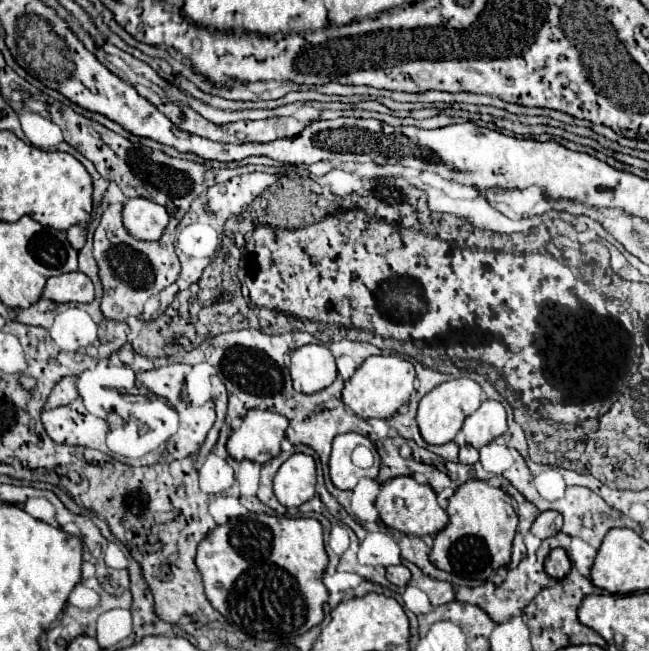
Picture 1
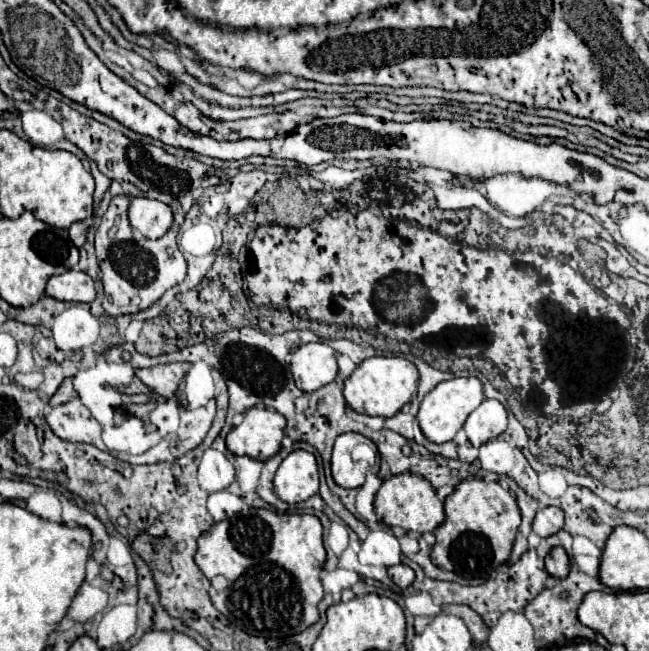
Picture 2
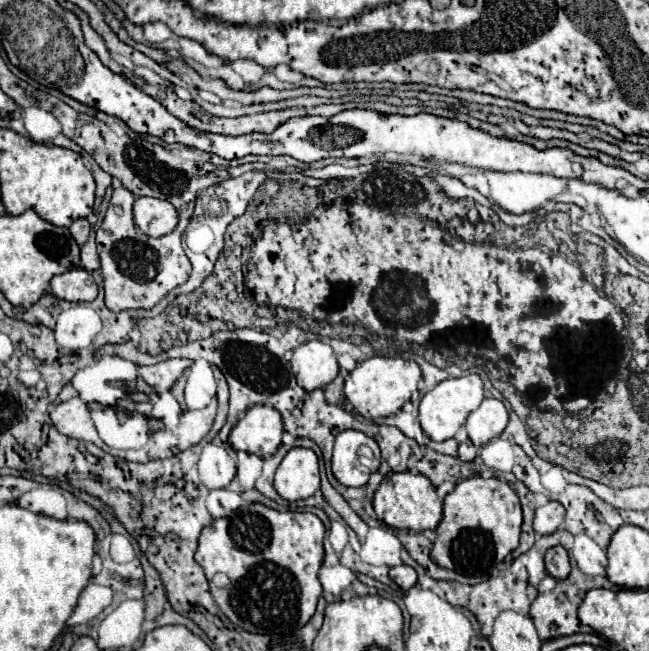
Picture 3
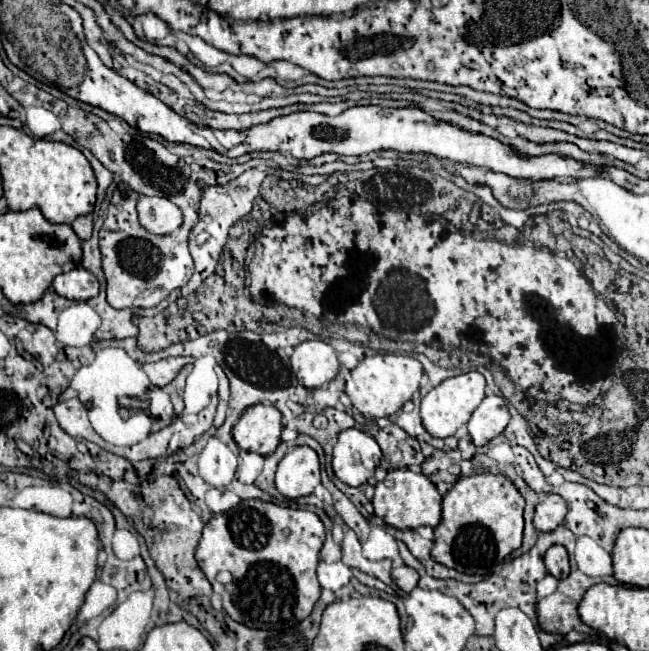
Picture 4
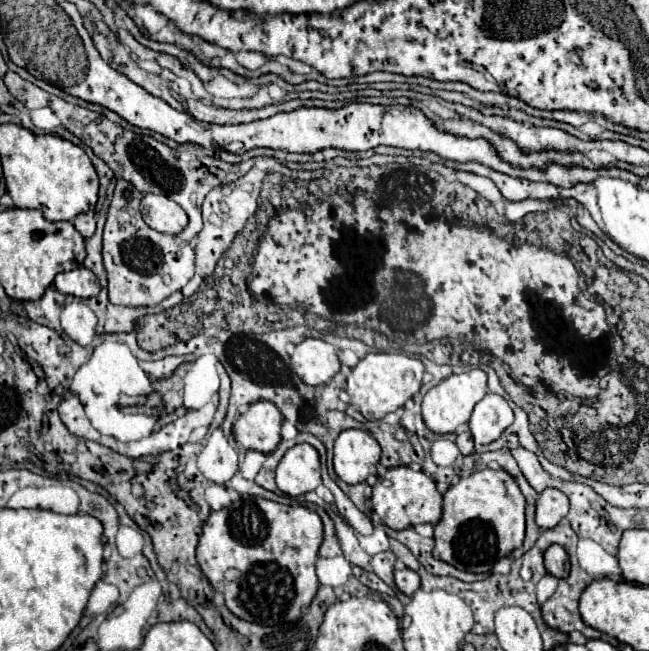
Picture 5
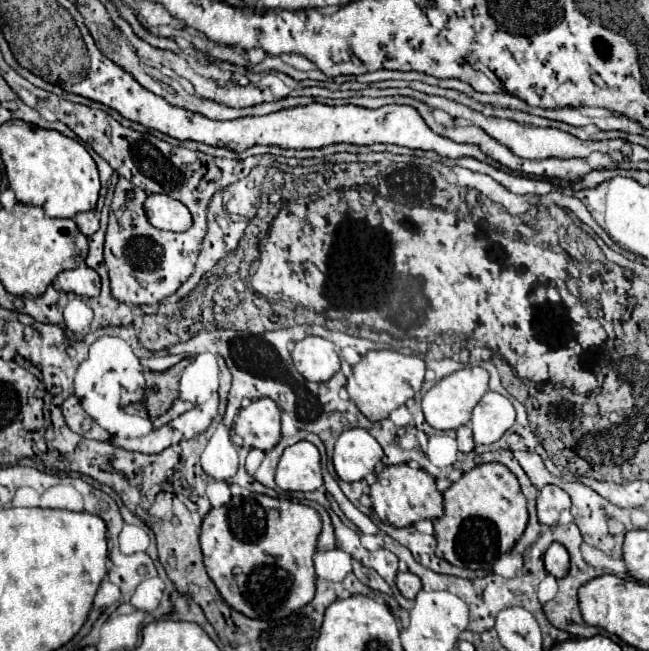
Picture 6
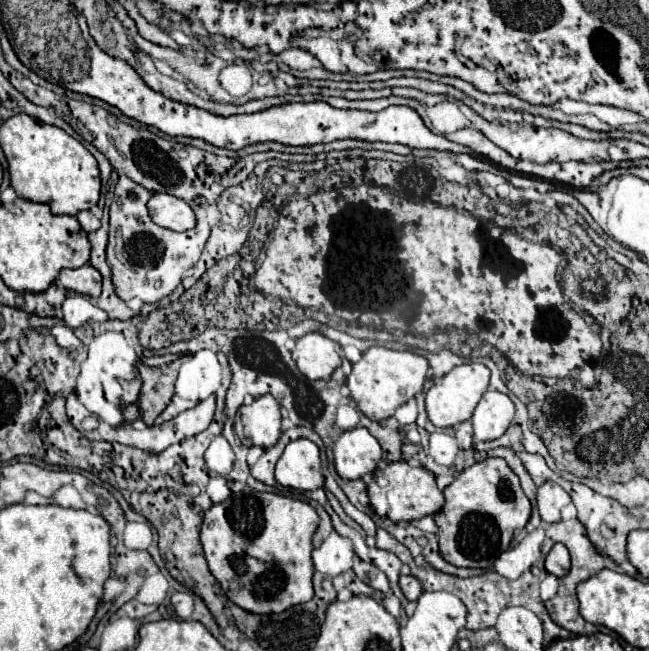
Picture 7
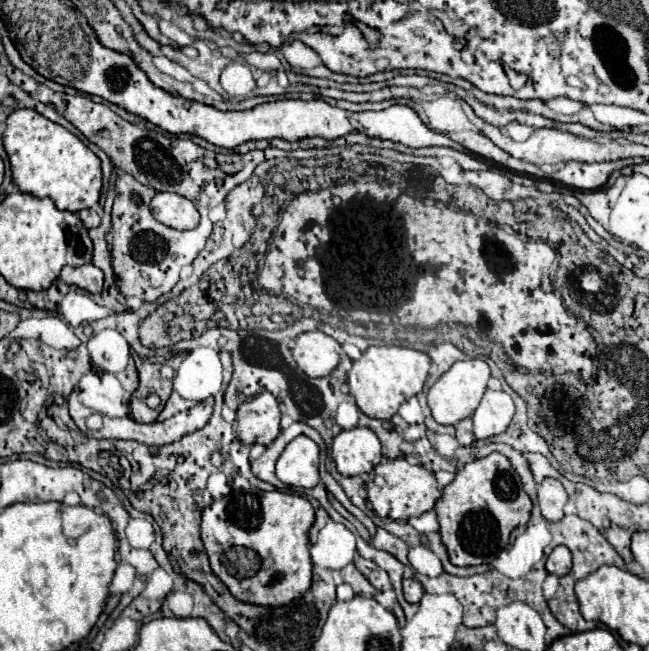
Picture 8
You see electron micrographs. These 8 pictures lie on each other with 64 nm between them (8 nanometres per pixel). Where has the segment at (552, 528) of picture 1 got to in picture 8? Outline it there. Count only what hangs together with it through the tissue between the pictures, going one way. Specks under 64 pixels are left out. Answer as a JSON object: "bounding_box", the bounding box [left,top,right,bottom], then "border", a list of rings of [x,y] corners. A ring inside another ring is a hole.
{"bounding_box":[538,478,568,522],"border":[[[546,478],[538,486],[538,502],[540,502],[542,516],[550,522],[558,522],[564,516],[564,506],[568,502],[568,494],[562,482],[556,478]]]}

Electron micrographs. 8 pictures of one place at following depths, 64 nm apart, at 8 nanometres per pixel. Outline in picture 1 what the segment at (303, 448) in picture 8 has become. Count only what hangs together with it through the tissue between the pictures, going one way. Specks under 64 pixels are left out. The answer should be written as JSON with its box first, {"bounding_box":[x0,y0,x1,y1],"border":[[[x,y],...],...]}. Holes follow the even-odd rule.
{"bounding_box":[274,452,316,508],"border":[[[296,452],[276,472],[274,492],[286,508],[300,506],[316,494],[316,462],[312,456]]]}

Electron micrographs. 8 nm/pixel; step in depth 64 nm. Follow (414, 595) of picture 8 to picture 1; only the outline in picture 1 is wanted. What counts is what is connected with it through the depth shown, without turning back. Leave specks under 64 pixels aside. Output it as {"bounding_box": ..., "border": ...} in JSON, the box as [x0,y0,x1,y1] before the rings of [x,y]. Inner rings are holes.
{"bounding_box":[386,564,412,588],"border":[[[398,564],[398,566],[388,566],[388,568],[386,568],[386,578],[388,578],[392,584],[396,584],[398,588],[404,588],[404,586],[410,582],[412,574],[410,574],[410,570],[408,570],[404,564]]]}

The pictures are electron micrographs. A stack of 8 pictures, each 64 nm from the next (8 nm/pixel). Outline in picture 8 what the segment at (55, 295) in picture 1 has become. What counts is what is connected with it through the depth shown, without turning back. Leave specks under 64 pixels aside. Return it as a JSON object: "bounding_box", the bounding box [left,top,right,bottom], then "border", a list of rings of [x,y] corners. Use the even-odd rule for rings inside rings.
{"bounding_box":[60,264,104,294],"border":[[[84,264],[84,266],[64,266],[60,278],[66,284],[74,284],[78,288],[84,288],[92,294],[102,292],[102,282],[104,282],[104,272],[100,268],[96,268],[94,264]]]}

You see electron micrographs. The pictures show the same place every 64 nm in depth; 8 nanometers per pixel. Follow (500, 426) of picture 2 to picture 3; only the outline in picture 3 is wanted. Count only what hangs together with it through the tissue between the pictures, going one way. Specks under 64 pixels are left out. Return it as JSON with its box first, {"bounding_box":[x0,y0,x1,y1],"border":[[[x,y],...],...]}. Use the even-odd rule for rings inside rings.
{"bounding_box":[466,396,508,448],"border":[[[492,396],[484,398],[484,402],[468,416],[466,430],[476,448],[488,444],[492,438],[500,436],[508,424],[508,410],[502,400]]]}

